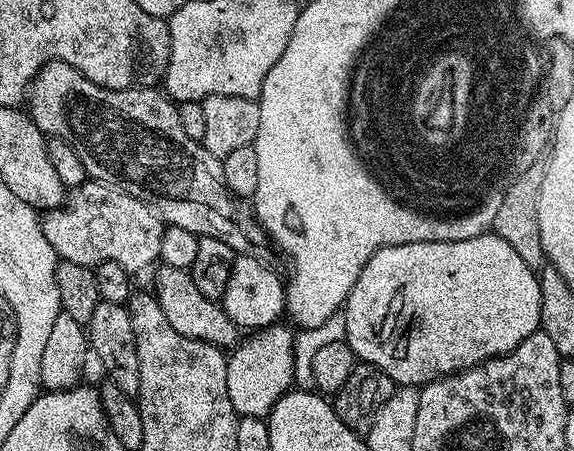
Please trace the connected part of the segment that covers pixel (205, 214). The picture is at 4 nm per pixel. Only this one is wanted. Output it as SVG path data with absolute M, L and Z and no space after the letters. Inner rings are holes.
M50 61L47 65L42 66L36 78L32 80L32 88L28 90L26 98L26 109L33 123L35 123L44 134L48 137L66 139L75 147L78 151L78 159L82 159L82 167L86 167L86 171L91 180L113 185L122 191L126 191L130 195L134 195L138 200L144 201L147 205L151 205L152 208L164 218L168 225L186 227L186 231L196 234L199 238L213 237L214 239L222 239L222 243L227 243L231 249L241 257L253 257L259 261L267 262L269 260L268 256L274 253L268 232L263 229L259 219L256 218L255 208L253 208L245 198L233 197L232 192L226 187L226 179L222 175L222 167L220 166L221 158L210 155L210 151L206 151L201 142L190 139L190 135L186 135L186 130L182 128L182 119L178 119L177 106L173 104L159 88L137 87L134 89L107 89L98 83L94 83L90 79L86 79L86 75L82 75L74 67L70 67L70 63Z

